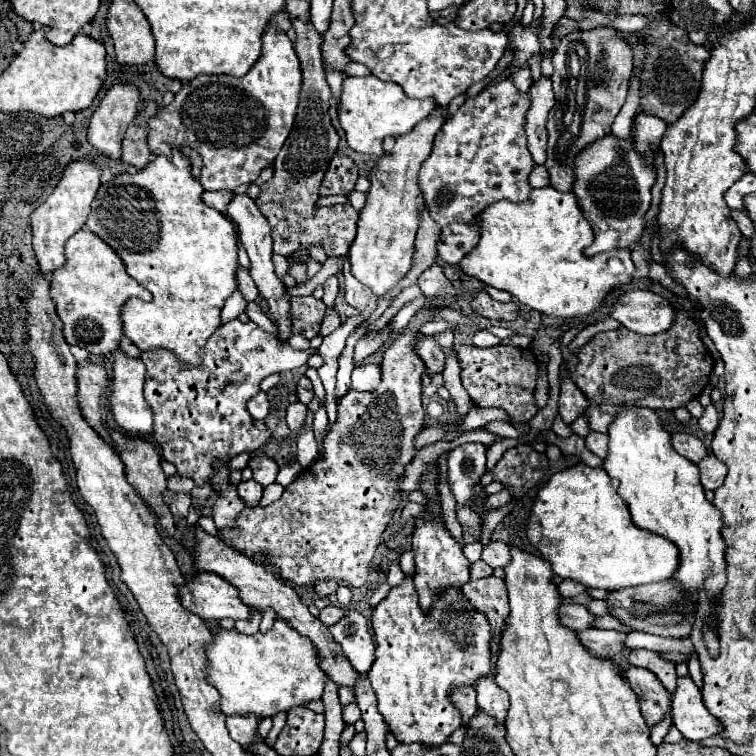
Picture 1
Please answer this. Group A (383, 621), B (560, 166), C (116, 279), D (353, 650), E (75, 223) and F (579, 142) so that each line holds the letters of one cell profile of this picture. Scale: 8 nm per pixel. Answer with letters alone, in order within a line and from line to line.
A
B F
C
D
E

